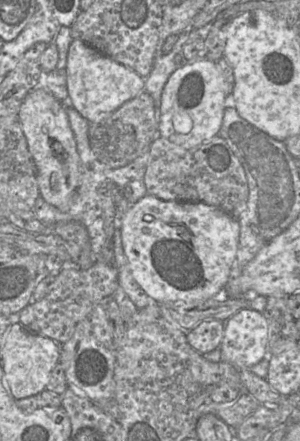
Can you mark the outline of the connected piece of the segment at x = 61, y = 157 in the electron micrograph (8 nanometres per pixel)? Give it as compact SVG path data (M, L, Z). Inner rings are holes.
M38 86L24 98L18 115L36 166L40 196L59 210L68 210L79 182L79 155L65 105Z

